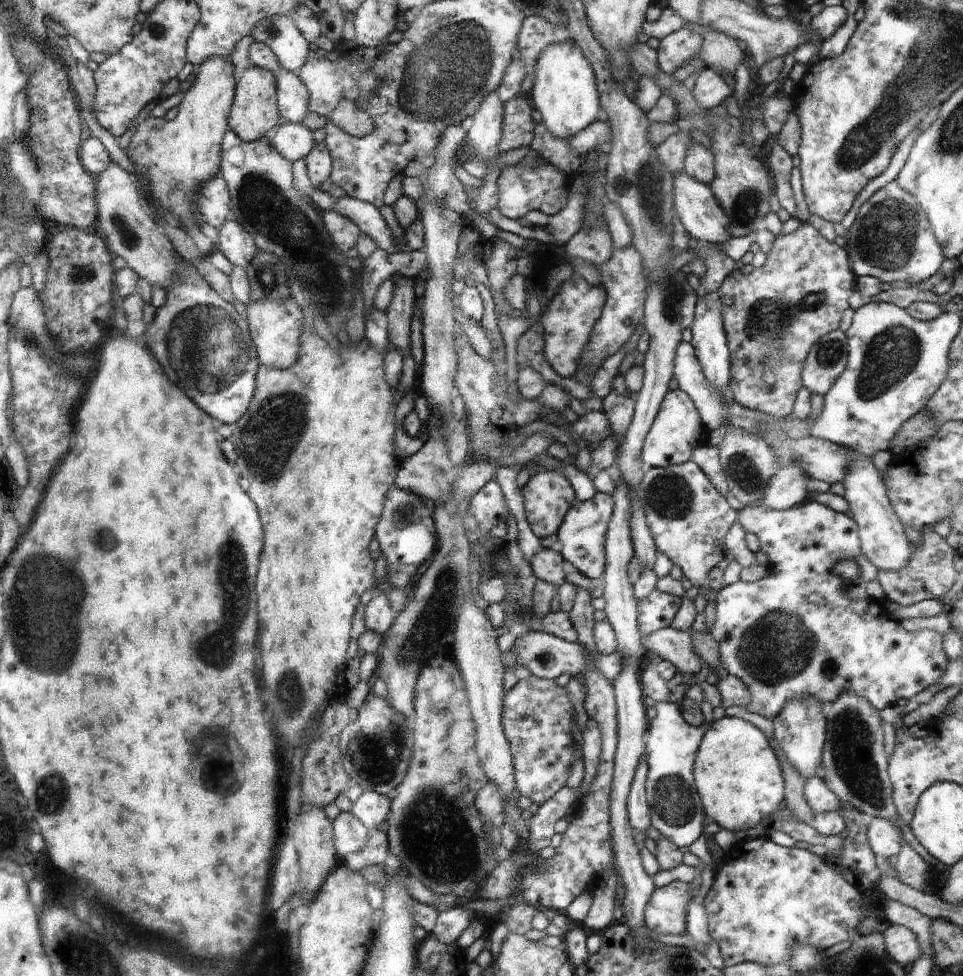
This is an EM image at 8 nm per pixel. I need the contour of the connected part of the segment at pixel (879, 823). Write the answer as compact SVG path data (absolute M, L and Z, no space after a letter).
M876 817L869 819L867 823L867 840L875 855L887 859L895 857L902 850L905 841L899 826Z

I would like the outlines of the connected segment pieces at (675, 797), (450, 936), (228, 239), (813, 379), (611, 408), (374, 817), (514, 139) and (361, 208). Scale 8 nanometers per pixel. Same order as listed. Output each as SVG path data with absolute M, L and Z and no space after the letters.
M657 702L656 717L649 721L645 743L648 778L646 779L646 800L650 808L651 825L672 840L678 848L689 847L705 834L705 812L701 796L695 785L693 768L696 751L711 724L690 725L676 704Z
M466 906L440 912L436 919L436 926L430 934L440 941L446 941L446 944L456 943L462 932L470 925L472 915L472 910Z
M234 217L229 219L219 231L219 250L222 251L235 266L247 269L256 258L257 244L254 244L253 234Z
M839 328L821 336L804 362L802 381L808 392L819 399L829 394L844 374L849 360L848 337Z
M611 390L607 397L602 399L602 411L610 421L611 435L618 440L618 447L628 426L632 422L635 401L629 396L621 396Z
M365 791L353 802L352 816L368 829L378 829L392 810L392 800L376 791Z
M520 94L505 102L504 138L501 140L501 152L530 147L534 142L534 101L531 95Z
M346 195L336 199L334 210L354 221L354 224L362 229L362 232L374 240L378 249L385 250L390 254L397 252L398 242L386 225L379 208L369 202Z

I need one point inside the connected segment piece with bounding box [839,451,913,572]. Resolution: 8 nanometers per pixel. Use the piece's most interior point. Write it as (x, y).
(883, 541)

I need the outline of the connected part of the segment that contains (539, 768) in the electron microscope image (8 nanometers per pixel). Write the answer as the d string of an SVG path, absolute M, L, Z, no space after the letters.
M530 675L526 680L518 681L503 698L503 732L510 744L513 756L514 778L519 795L527 796L535 807L552 798L569 783L573 764L577 760L578 736L574 736L574 725L578 726L578 712L574 708L574 696L558 680L538 678Z

